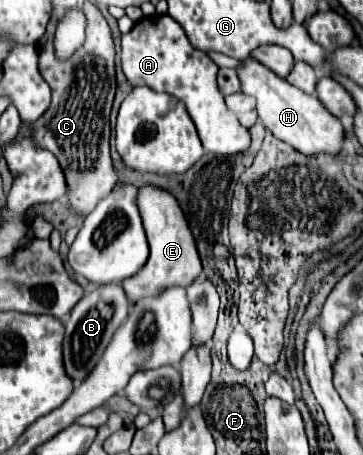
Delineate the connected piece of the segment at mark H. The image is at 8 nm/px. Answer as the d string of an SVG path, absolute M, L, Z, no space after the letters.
M253 58L245 60L245 66L237 70L241 78L241 90L253 98L257 98L257 112L259 118L265 122L265 126L273 132L275 138L281 142L293 146L305 156L313 154L339 154L341 144L345 140L345 128L339 118L329 114L323 104L317 100L317 96L309 96L301 92L299 88L293 88L289 82L273 74L269 68L259 64Z

